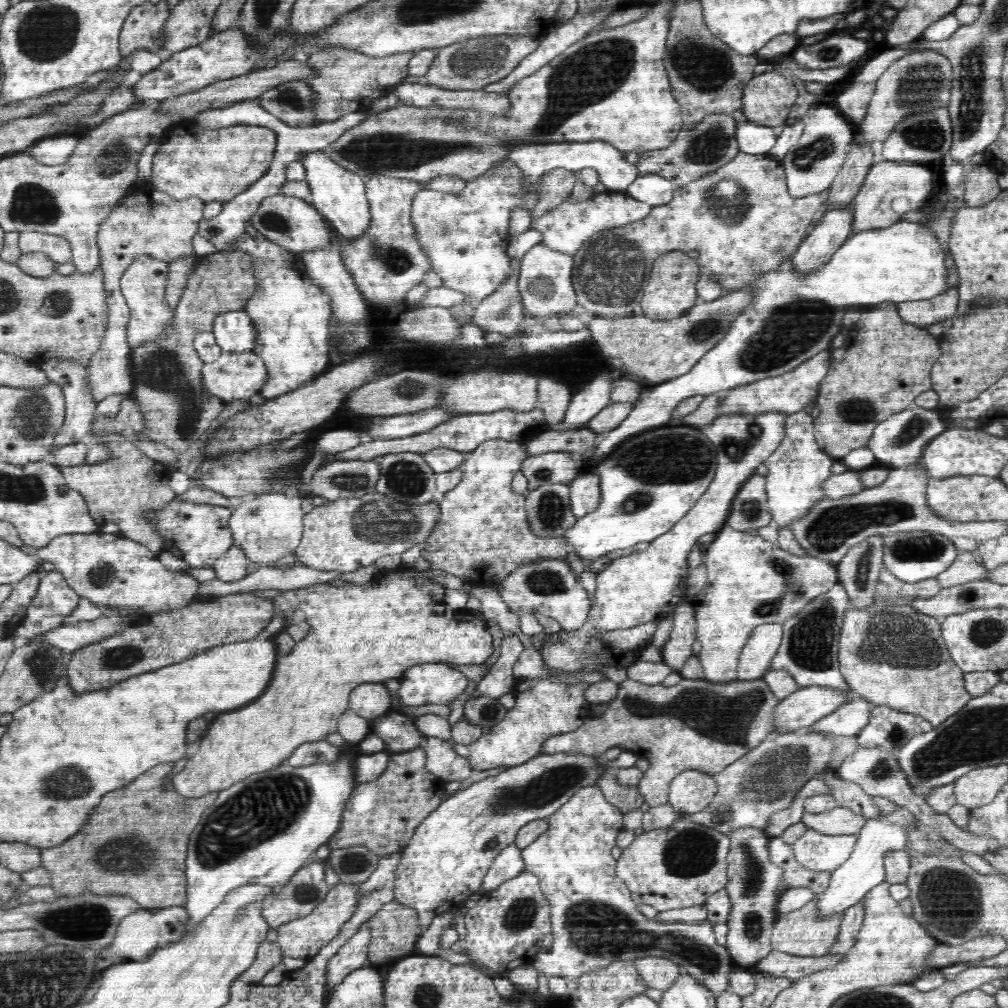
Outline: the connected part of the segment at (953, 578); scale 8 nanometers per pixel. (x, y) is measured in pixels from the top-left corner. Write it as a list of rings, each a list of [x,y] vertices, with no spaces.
[[[972,551],[959,552],[952,565],[935,578],[942,588],[961,585],[970,581],[985,579],[988,571],[983,564],[978,564],[972,555]]]

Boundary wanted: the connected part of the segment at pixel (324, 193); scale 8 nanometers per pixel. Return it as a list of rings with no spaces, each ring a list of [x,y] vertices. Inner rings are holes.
[[[323,150],[306,153],[297,161],[306,169],[305,181],[311,192],[310,203],[325,216],[336,235],[346,241],[359,237],[371,221],[365,180],[335,163]]]

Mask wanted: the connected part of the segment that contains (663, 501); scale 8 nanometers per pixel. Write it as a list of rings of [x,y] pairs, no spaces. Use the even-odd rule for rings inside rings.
[[[674,426],[674,428],[654,428],[654,430],[646,430],[642,433],[638,433],[629,437],[628,439],[620,442],[612,452],[604,458],[593,471],[599,476],[600,479],[600,504],[594,512],[588,512],[586,516],[578,518],[564,534],[564,539],[568,541],[570,545],[570,551],[578,553],[578,557],[582,557],[583,560],[594,560],[598,557],[605,556],[612,550],[620,550],[620,548],[628,548],[640,542],[650,542],[662,534],[666,534],[681,518],[684,518],[692,507],[696,504],[699,498],[707,491],[709,484],[712,482],[715,476],[716,470],[716,450],[712,444],[712,441],[708,439],[701,429],[688,426]]]

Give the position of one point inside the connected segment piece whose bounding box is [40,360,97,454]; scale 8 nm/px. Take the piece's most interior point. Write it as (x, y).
(80, 412)

